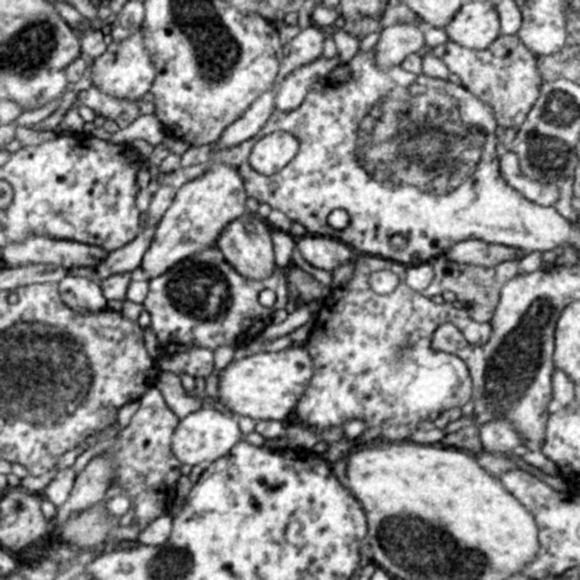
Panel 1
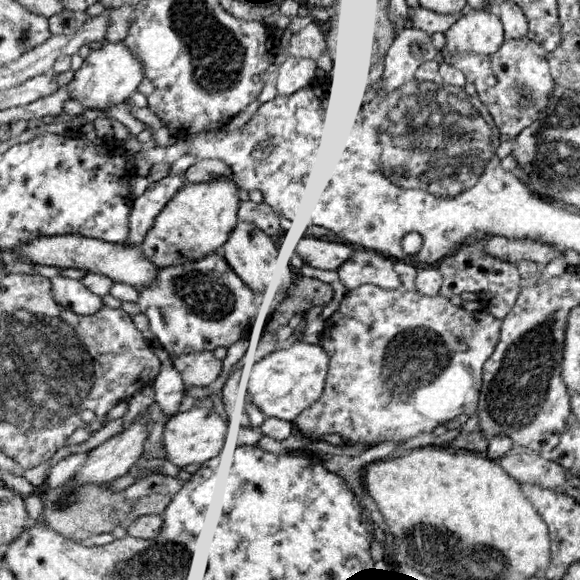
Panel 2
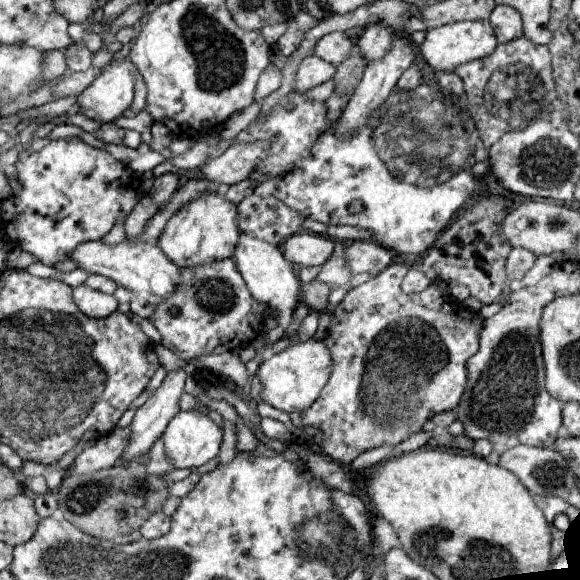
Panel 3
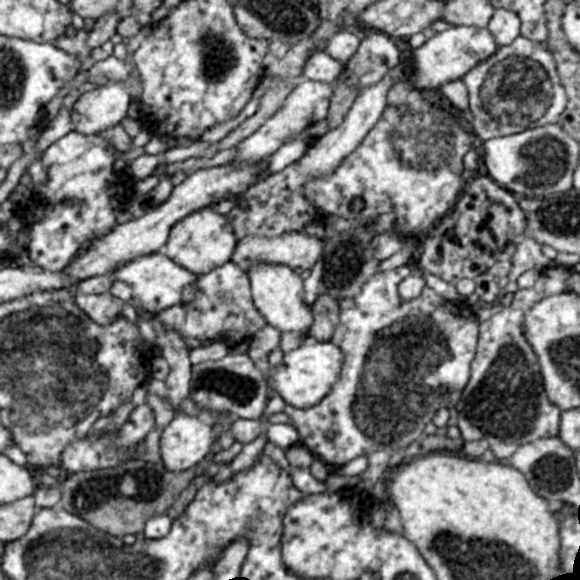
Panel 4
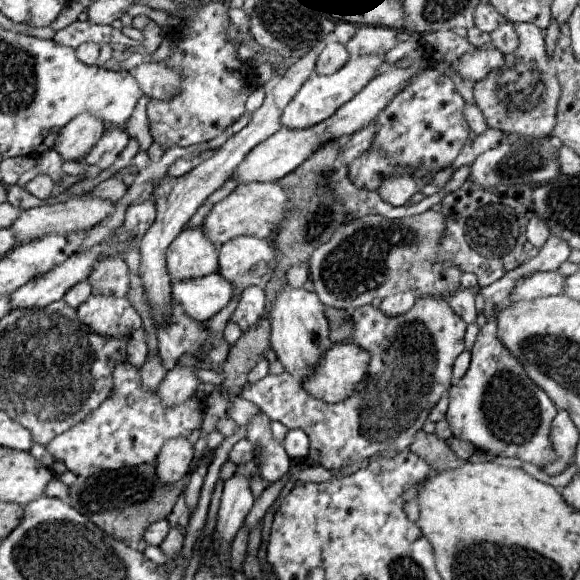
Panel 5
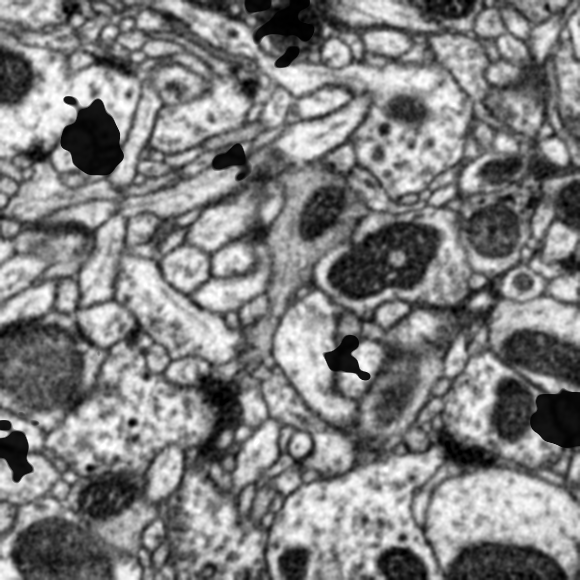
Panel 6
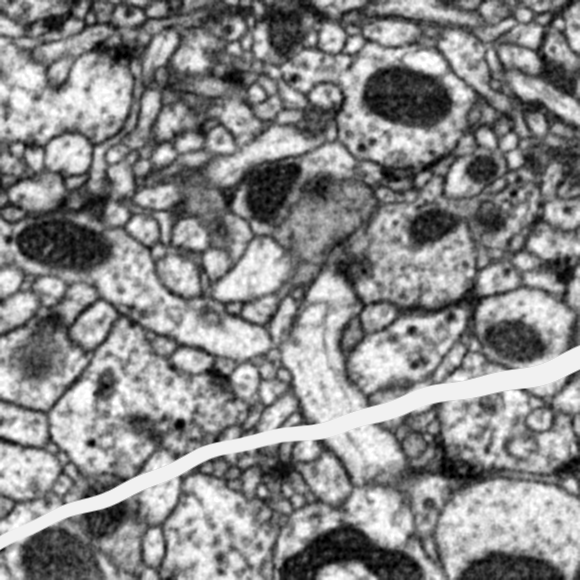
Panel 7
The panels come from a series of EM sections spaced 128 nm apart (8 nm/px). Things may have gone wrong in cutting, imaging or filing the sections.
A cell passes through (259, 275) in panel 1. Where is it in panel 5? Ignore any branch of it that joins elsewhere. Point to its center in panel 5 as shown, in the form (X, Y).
(301, 334)

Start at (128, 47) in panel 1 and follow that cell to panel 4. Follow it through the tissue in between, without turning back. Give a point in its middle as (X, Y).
(100, 111)

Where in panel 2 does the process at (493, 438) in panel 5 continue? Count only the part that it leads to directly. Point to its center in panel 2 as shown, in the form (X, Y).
(523, 398)

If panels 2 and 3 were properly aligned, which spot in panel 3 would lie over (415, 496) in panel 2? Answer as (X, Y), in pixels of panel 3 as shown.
(404, 493)

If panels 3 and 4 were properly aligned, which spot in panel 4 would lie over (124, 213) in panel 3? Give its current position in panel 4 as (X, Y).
(124, 213)

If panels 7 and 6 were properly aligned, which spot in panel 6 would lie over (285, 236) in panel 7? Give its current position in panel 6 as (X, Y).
(288, 244)

